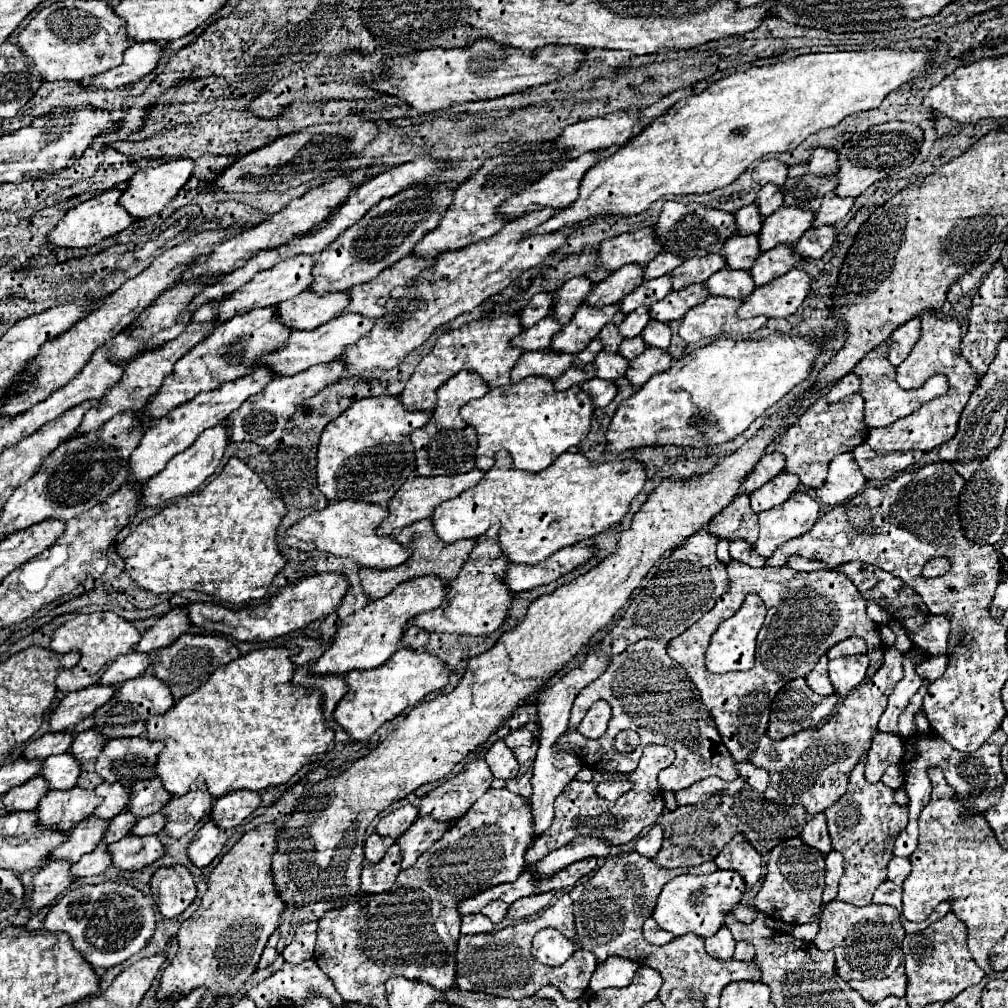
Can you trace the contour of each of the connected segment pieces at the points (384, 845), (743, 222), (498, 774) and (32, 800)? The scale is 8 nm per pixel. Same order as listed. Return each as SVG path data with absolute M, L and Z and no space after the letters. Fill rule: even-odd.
M371 834L365 842L365 858L371 864L377 864L377 860L383 860L383 852L387 852L391 844L393 844L391 838L381 838L379 834Z
M751 204L751 206L743 206L737 214L737 232L739 234L759 234L759 228L763 224L763 216L759 214L759 208L757 204Z
M497 740L485 754L485 760L489 764L489 770L493 772L495 778L515 778L517 770L519 770L519 762L515 760L515 754L507 748L507 744L503 740Z
M35 776L33 780L29 780L23 786L11 788L5 798L5 810L7 812L15 812L15 810L35 810L39 806L39 800L49 792L47 782L43 780L43 776Z

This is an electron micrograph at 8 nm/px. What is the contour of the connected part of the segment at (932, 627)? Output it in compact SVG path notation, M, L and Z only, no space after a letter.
M931 614L919 632L907 632L907 636L913 640L915 646L929 652L931 656L947 654L949 620L951 618L947 614L939 614L939 616Z

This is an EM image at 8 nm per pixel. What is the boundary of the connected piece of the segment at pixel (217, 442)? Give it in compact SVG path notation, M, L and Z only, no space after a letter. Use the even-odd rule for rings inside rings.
M225 422L205 430L195 442L193 446L189 446L185 452L177 454L175 458L171 458L165 466L165 470L161 470L159 474L155 474L149 482L145 482L145 486L141 488L141 508L157 508L163 502L175 498L175 496L187 496L191 492L195 492L219 466L219 460L225 454L225 448L229 446L227 440L227 426Z

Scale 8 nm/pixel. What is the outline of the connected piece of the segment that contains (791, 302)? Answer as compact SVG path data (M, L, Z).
M793 268L773 282L755 288L755 292L745 298L737 314L741 318L753 318L761 314L769 318L785 318L795 314L795 310L807 298L809 290L811 278L803 270Z

